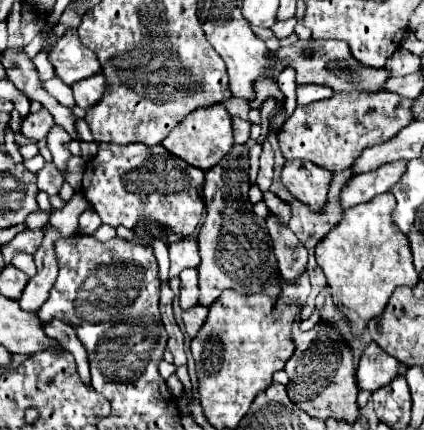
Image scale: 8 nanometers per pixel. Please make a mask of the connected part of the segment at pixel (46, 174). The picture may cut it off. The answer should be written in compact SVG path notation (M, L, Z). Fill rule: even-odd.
M52 162L44 164L44 168L38 172L38 188L54 196L60 192L62 184L64 184L64 176L56 170L56 166Z

